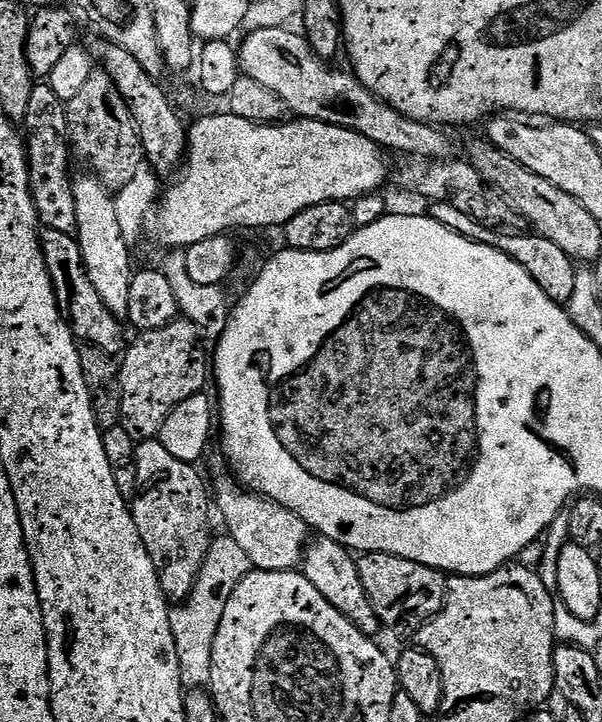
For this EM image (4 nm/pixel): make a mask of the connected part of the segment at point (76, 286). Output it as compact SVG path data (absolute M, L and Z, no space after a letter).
M47 230L43 233L40 245L44 251L56 301L60 304L60 311L64 313L64 319L68 321L73 336L77 341L93 344L106 350L106 354L119 357L126 348L125 325L121 317L110 314L110 310L106 310L106 302L102 302L102 294L94 290L94 282L90 282L90 274L86 274L86 266L82 262L80 243L70 234L58 234L58 230Z

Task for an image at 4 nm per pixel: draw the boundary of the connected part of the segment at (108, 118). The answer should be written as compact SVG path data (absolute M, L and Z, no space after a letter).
M93 67L90 78L68 105L68 135L75 155L89 164L91 171L110 190L119 190L145 167L144 147L132 108L122 98L112 75L103 67Z

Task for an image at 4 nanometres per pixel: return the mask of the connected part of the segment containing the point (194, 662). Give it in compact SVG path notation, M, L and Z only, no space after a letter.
M227 534L217 535L212 539L208 554L203 560L199 578L182 604L171 610L171 630L174 634L175 646L178 648L180 680L185 689L207 687L212 678L213 644L217 637L218 625L222 622L223 611L230 602L237 584L246 574L253 571L250 558L243 553L242 546Z

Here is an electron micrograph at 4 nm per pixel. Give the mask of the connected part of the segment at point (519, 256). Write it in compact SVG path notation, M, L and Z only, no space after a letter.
M446 202L432 204L430 215L433 220L446 226L450 231L458 233L459 236L490 246L494 250L506 254L511 260L518 261L526 270L526 274L530 274L530 278L534 278L534 282L538 282L538 286L542 286L544 293L556 304L567 305L570 294L574 294L577 265L568 257L566 250L554 246L554 242L550 242L550 238L538 236L531 230L501 230L482 226L482 222L474 222L474 218L470 218L470 214L462 214L462 210L457 210L456 207L450 206Z

